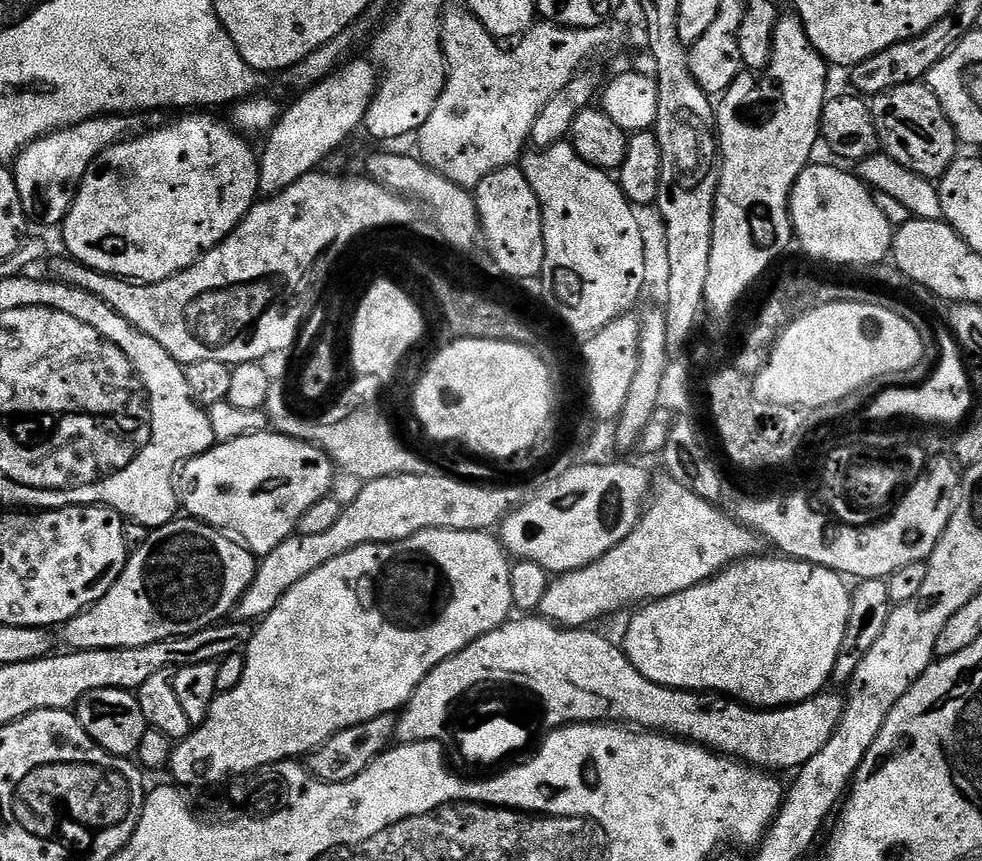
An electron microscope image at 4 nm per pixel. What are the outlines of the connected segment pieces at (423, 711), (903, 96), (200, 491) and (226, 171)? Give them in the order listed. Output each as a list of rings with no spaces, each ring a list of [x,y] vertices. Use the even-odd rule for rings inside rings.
[[[524,616],[521,618],[514,618],[509,620],[507,623],[505,623],[501,627],[496,627],[492,631],[488,631],[487,634],[479,636],[474,642],[470,644],[470,646],[463,648],[460,653],[450,660],[443,660],[442,663],[435,668],[435,670],[432,671],[432,673],[429,674],[429,676],[424,679],[424,681],[416,687],[414,690],[414,694],[412,695],[412,699],[408,701],[407,704],[404,705],[403,708],[400,709],[398,713],[398,719],[400,721],[396,720],[394,724],[394,736],[397,741],[401,744],[413,744],[414,742],[422,742],[422,737],[424,736],[440,736],[440,732],[442,731],[442,722],[446,722],[446,716],[452,716],[452,712],[446,712],[446,709],[448,708],[448,700],[452,700],[452,696],[456,696],[456,692],[464,692],[464,688],[468,688],[468,684],[532,684],[532,688],[536,688],[536,731],[539,732],[540,735],[545,735],[549,732],[551,732],[553,729],[561,727],[566,724],[587,724],[589,726],[595,726],[596,723],[599,722],[599,720],[621,720],[622,723],[624,724],[637,724],[638,727],[640,727],[640,730],[655,730],[657,733],[660,734],[667,734],[673,738],[679,738],[685,742],[691,742],[694,744],[699,744],[721,756],[726,756],[729,758],[735,758],[739,763],[741,764],[746,764],[749,765],[757,770],[767,770],[769,773],[772,774],[781,774],[780,772],[784,772],[787,770],[787,768],[792,768],[791,770],[799,770],[802,765],[804,765],[806,762],[810,762],[810,758],[814,758],[814,754],[818,754],[818,750],[822,750],[822,746],[826,746],[826,742],[830,742],[830,738],[834,734],[834,730],[838,726],[838,722],[840,721],[840,715],[844,713],[844,700],[841,699],[841,697],[836,697],[836,696],[831,696],[830,693],[828,693],[828,690],[821,691],[819,694],[811,696],[809,700],[801,700],[800,703],[798,704],[790,704],[787,705],[783,708],[773,708],[771,710],[765,710],[763,708],[753,708],[747,704],[742,704],[739,703],[723,694],[705,694],[702,692],[686,692],[684,691],[683,688],[667,688],[666,686],[662,686],[661,684],[655,684],[654,682],[650,682],[643,676],[643,674],[637,670],[636,667],[628,660],[628,655],[624,653],[623,647],[619,643],[616,644],[611,644],[610,641],[607,640],[606,637],[604,636],[599,636],[598,633],[592,632],[596,630],[589,630],[588,628],[562,628],[558,624],[551,624],[549,620],[544,619],[541,616]]]
[[[927,83],[903,84],[881,92],[871,101],[871,106],[883,155],[894,158],[894,162],[906,166],[906,170],[914,170],[914,174],[939,181],[952,161],[957,159],[958,137]]]
[[[269,430],[238,438],[234,442],[217,443],[209,452],[185,460],[178,472],[178,500],[191,519],[235,534],[244,547],[259,558],[270,554],[278,542],[293,535],[302,514],[306,514],[314,502],[331,493],[333,475],[333,459],[319,445],[296,440],[279,430]]]
[[[184,116],[174,124],[146,133],[125,138],[119,144],[112,144],[88,167],[87,174],[82,177],[75,189],[68,217],[64,219],[62,244],[71,259],[79,260],[81,264],[96,272],[104,272],[108,276],[131,278],[142,284],[153,284],[189,268],[195,260],[205,256],[214,246],[221,244],[240,225],[240,219],[252,208],[260,192],[260,165],[257,153],[255,151],[252,153],[252,148],[248,145],[251,143],[226,120],[224,122],[216,116]]]

